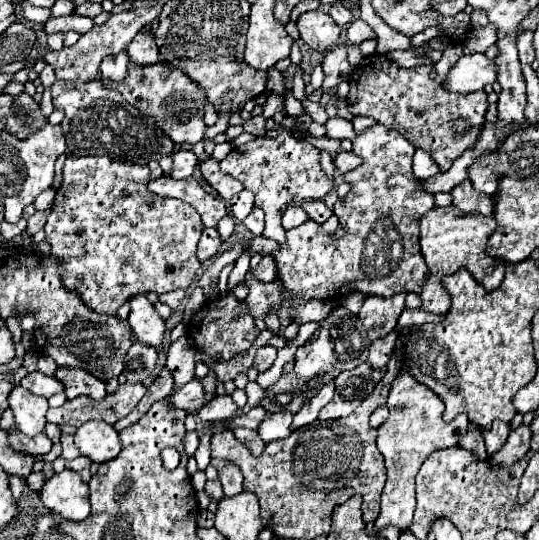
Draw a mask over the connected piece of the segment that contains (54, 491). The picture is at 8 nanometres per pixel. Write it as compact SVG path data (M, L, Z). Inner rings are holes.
M55 472L45 480L41 490L41 502L51 512L61 514L67 520L79 522L89 516L89 488L77 472Z

